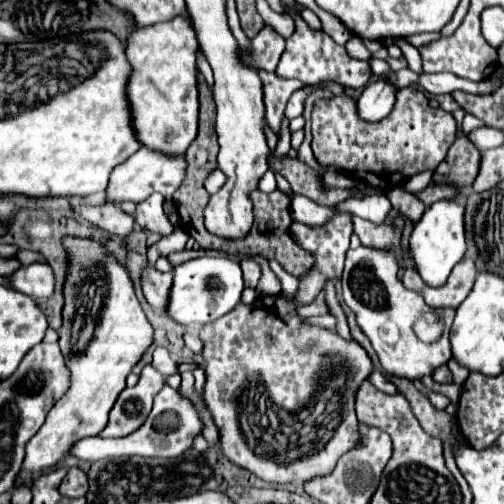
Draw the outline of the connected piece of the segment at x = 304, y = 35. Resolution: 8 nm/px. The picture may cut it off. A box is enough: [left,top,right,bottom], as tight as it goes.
[275,13,371,89]

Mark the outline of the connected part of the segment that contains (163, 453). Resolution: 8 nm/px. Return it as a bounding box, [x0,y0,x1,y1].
[69,385,201,461]

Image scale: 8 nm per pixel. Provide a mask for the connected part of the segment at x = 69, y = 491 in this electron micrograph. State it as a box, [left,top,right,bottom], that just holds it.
[59,467,87,497]

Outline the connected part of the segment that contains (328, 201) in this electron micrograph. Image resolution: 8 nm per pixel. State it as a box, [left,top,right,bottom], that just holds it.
[264,124,353,207]

